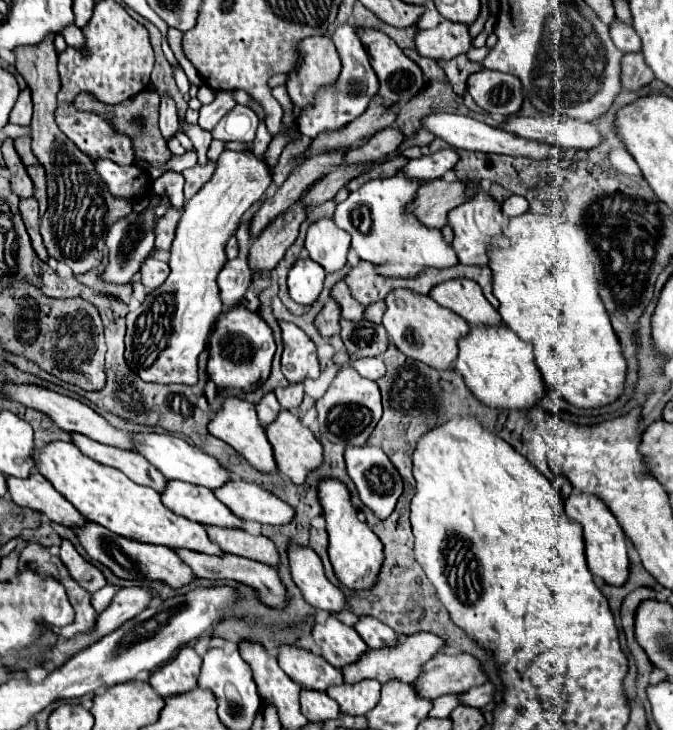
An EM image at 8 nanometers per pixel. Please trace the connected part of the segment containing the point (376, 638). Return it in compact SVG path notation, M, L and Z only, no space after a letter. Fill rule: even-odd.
M361 616L355 630L359 632L359 636L365 640L365 644L375 650L375 648L383 648L383 646L393 646L395 638L399 638L389 626L385 626L383 622L379 622L377 618L365 618Z

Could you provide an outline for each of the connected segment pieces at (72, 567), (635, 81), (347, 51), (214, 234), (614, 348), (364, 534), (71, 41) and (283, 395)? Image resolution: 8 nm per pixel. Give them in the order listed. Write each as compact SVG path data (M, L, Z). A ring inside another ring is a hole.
M63 540L61 544L61 554L59 554L61 562L67 566L71 578L75 582L79 582L79 586L83 586L87 592L97 592L99 588L103 588L107 582L101 574L99 568L95 568L91 562L87 562L69 540Z
M625 54L621 60L621 86L637 92L639 88L647 86L653 80L651 68L645 66L643 54Z
M349 24L339 26L333 34L333 42L335 42L337 52L341 56L341 64L343 64L341 74L335 84L319 90L319 94L315 94L315 102L311 106L305 106L301 110L301 114L297 116L299 132L309 138L317 138L323 132L335 132L335 130L347 126L349 122L359 118L359 114L365 112L369 100L379 92L377 76L375 76L373 68L369 66L369 56L363 50L363 44L359 42L355 28Z
M223 150L211 180L185 204L169 252L169 278L137 310L127 314L125 362L143 382L187 386L197 382L197 358L211 326L223 312L215 278L227 262L225 244L235 234L243 214L263 198L269 184L265 160L255 158L253 152Z
M531 214L511 218L505 236L509 236L511 246L491 250L491 270L493 270L493 294L499 301L498 312L505 320L497 326L509 326L511 334L517 334L531 344L535 362L547 386L557 394L557 398L577 406L577 408L603 408L615 402L625 388L627 360L623 356L619 338L615 336L607 310L597 294L595 266L589 260L591 248L587 246L585 234L575 230L573 222L561 222L549 214Z
M323 478L317 484L319 492L319 504L323 508L323 516L327 522L327 534L329 534L329 560L333 564L335 576L349 588L361 590L375 584L375 578L379 576L381 564L383 564L383 544L373 534L373 530L367 526L367 522L357 520L357 510L351 502L349 488L337 480L337 478Z
M71 24L71 26L67 26L67 28L63 30L63 38L65 38L67 46L71 46L71 48L77 48L77 50L81 50L83 54L87 52L85 36L83 36L83 32L81 32L81 30L79 30L75 24Z
M289 384L287 388L275 388L273 392L275 392L281 408L291 410L291 412L293 412L293 410L301 404L301 400L303 400L303 384Z

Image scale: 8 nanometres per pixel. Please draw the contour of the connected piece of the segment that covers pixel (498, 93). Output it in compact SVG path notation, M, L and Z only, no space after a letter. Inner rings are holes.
M493 70L471 74L467 80L467 92L479 108L501 116L515 114L523 102L519 78Z

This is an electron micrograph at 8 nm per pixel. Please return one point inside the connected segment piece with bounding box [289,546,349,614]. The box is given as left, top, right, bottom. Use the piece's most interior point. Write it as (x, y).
(306, 568)

